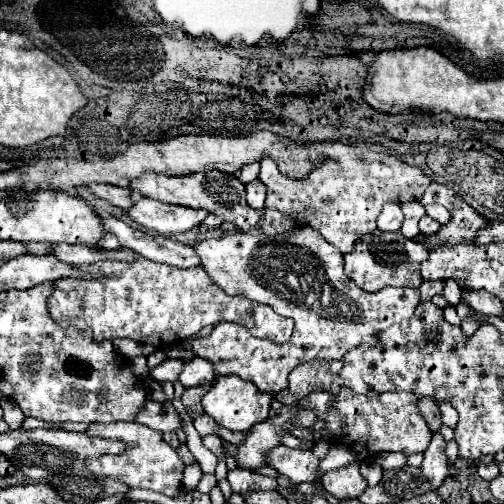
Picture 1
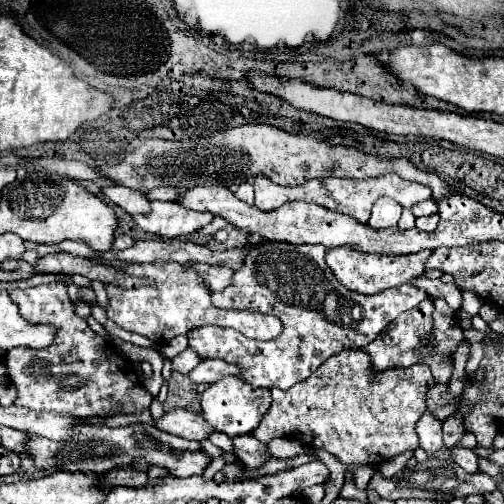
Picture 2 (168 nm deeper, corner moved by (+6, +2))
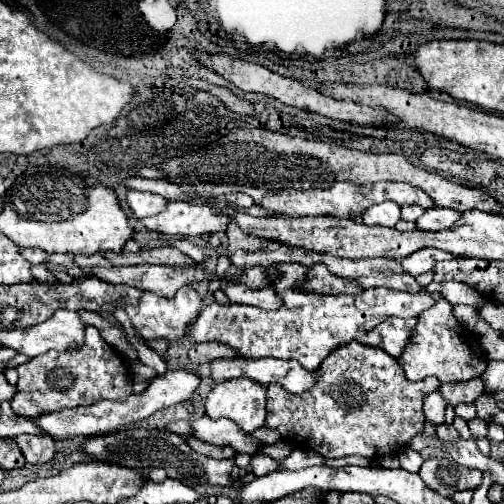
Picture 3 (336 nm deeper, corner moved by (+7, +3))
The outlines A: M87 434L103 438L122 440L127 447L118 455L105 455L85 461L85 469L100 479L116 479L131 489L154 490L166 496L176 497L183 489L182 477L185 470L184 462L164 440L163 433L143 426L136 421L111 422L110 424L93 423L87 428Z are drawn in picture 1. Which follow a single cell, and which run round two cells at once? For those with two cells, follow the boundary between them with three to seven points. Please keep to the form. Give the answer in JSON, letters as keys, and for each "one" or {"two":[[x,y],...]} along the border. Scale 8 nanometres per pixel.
{"A":"one"}

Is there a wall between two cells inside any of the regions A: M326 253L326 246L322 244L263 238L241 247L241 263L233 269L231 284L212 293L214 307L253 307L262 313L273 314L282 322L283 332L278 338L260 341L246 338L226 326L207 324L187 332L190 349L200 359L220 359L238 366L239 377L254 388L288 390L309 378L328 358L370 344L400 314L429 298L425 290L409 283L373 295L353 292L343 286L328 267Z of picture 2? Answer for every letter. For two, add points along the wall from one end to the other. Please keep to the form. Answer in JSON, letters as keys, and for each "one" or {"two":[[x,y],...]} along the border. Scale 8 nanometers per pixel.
{"A":"one"}

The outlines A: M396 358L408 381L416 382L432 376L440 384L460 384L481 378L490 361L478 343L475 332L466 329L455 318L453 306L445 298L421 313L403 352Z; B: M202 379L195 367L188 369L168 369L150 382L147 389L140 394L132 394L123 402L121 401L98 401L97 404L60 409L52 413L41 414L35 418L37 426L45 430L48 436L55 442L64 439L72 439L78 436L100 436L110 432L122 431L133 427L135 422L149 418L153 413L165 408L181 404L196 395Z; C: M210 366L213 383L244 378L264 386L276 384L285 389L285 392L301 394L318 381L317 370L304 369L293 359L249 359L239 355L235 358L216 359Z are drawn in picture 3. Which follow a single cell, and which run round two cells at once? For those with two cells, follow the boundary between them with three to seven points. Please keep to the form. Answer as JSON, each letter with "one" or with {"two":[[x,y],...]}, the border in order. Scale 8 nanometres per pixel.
{"A":"one","B":"one","C":"one"}

